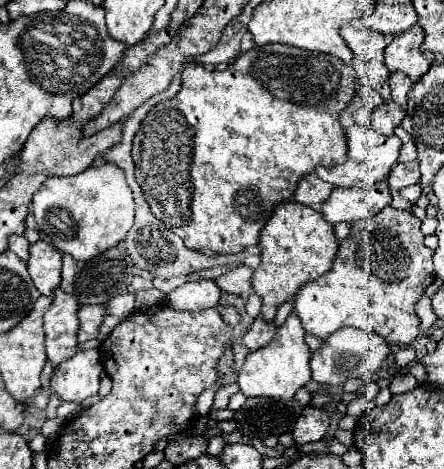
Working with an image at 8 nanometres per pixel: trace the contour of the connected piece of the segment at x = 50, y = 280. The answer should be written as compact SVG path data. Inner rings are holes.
M39 239L29 249L27 271L41 295L53 297L53 291L61 283L61 253L49 245L47 241Z

